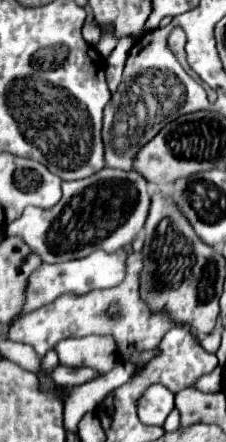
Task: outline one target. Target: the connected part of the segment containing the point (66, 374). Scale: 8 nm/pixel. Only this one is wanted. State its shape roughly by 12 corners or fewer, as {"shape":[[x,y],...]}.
{"shape":[[58,364],[48,376],[58,386],[74,388],[92,380],[92,368]]}

